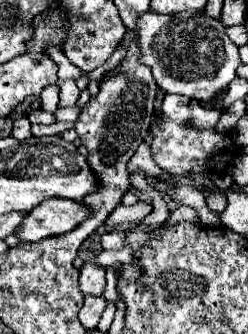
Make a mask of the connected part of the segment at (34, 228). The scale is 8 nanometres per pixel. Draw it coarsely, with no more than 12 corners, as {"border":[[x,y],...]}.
{"border":[[47,199],[21,223],[21,241],[73,231],[91,207]]}

